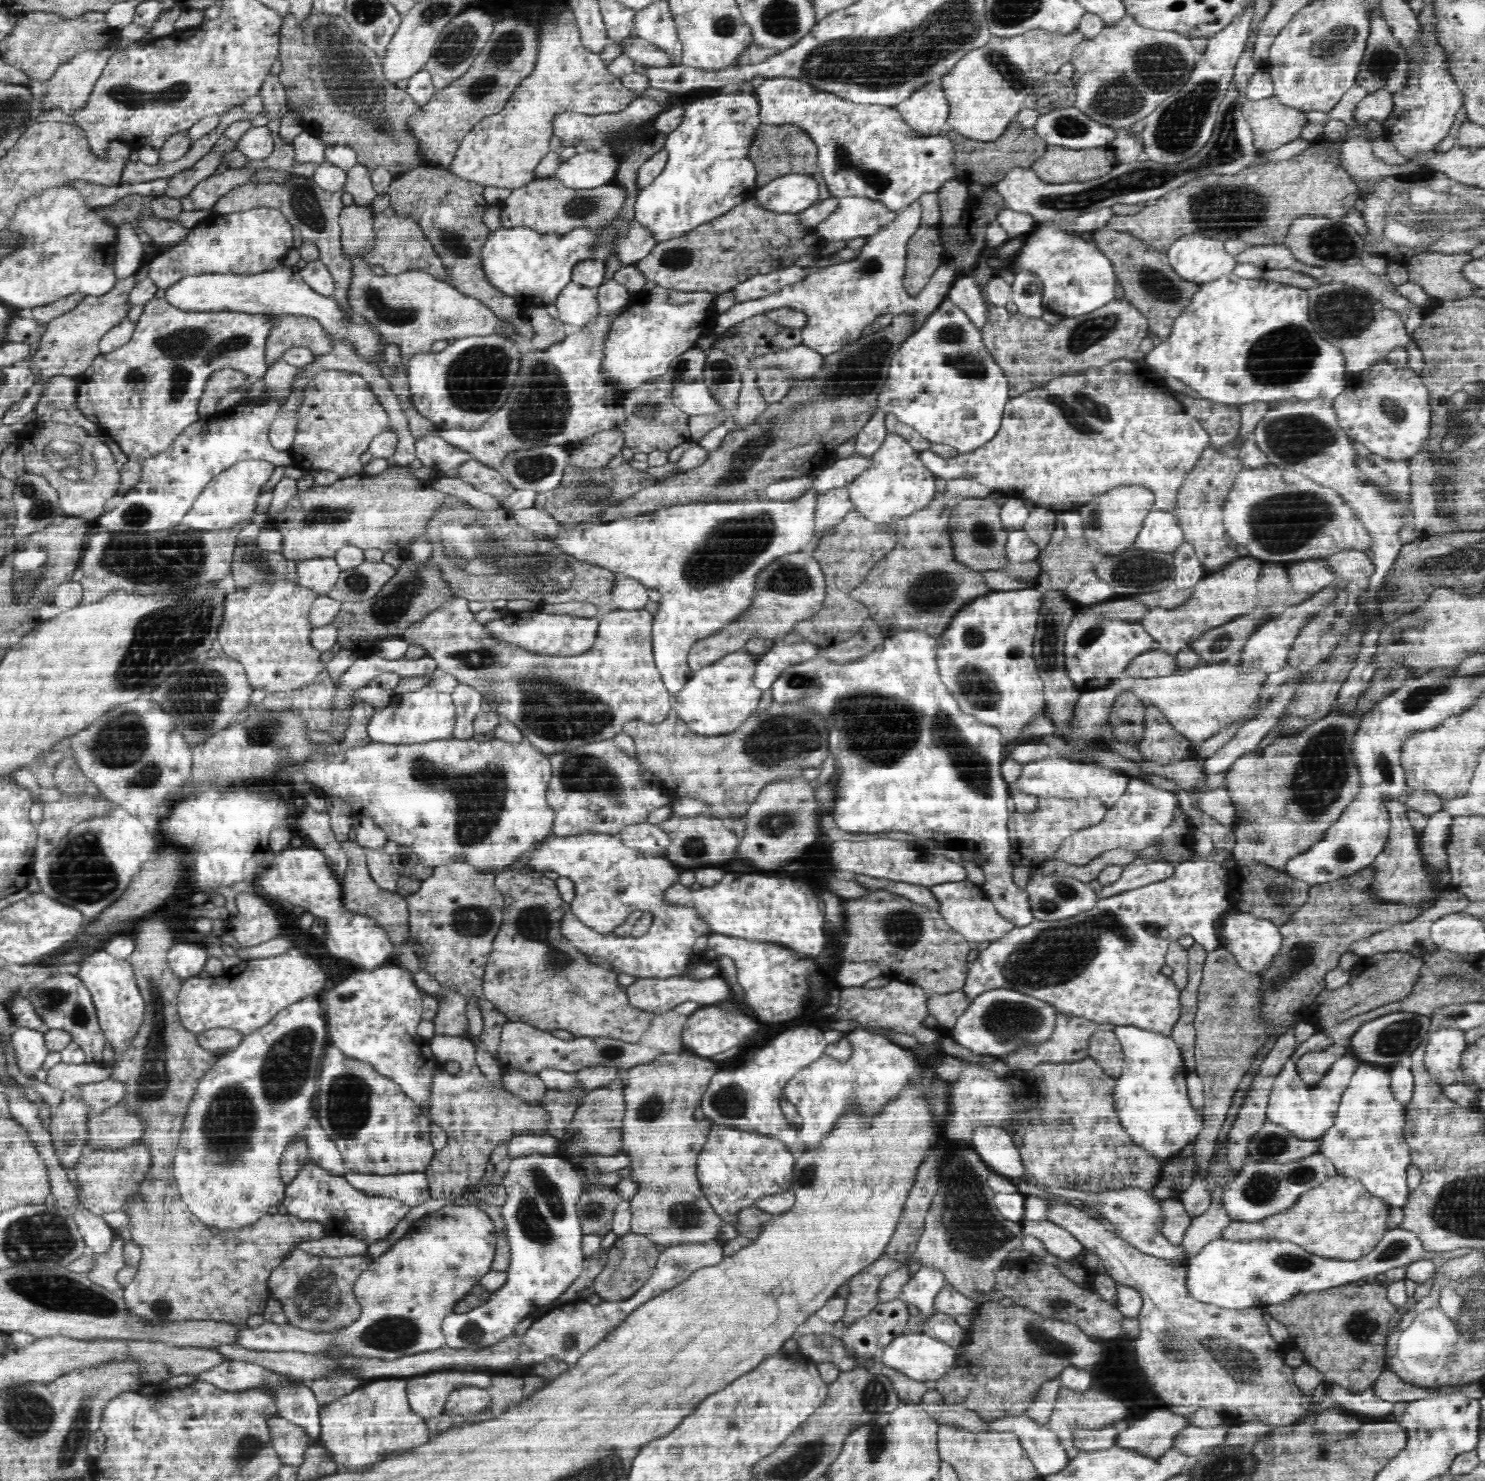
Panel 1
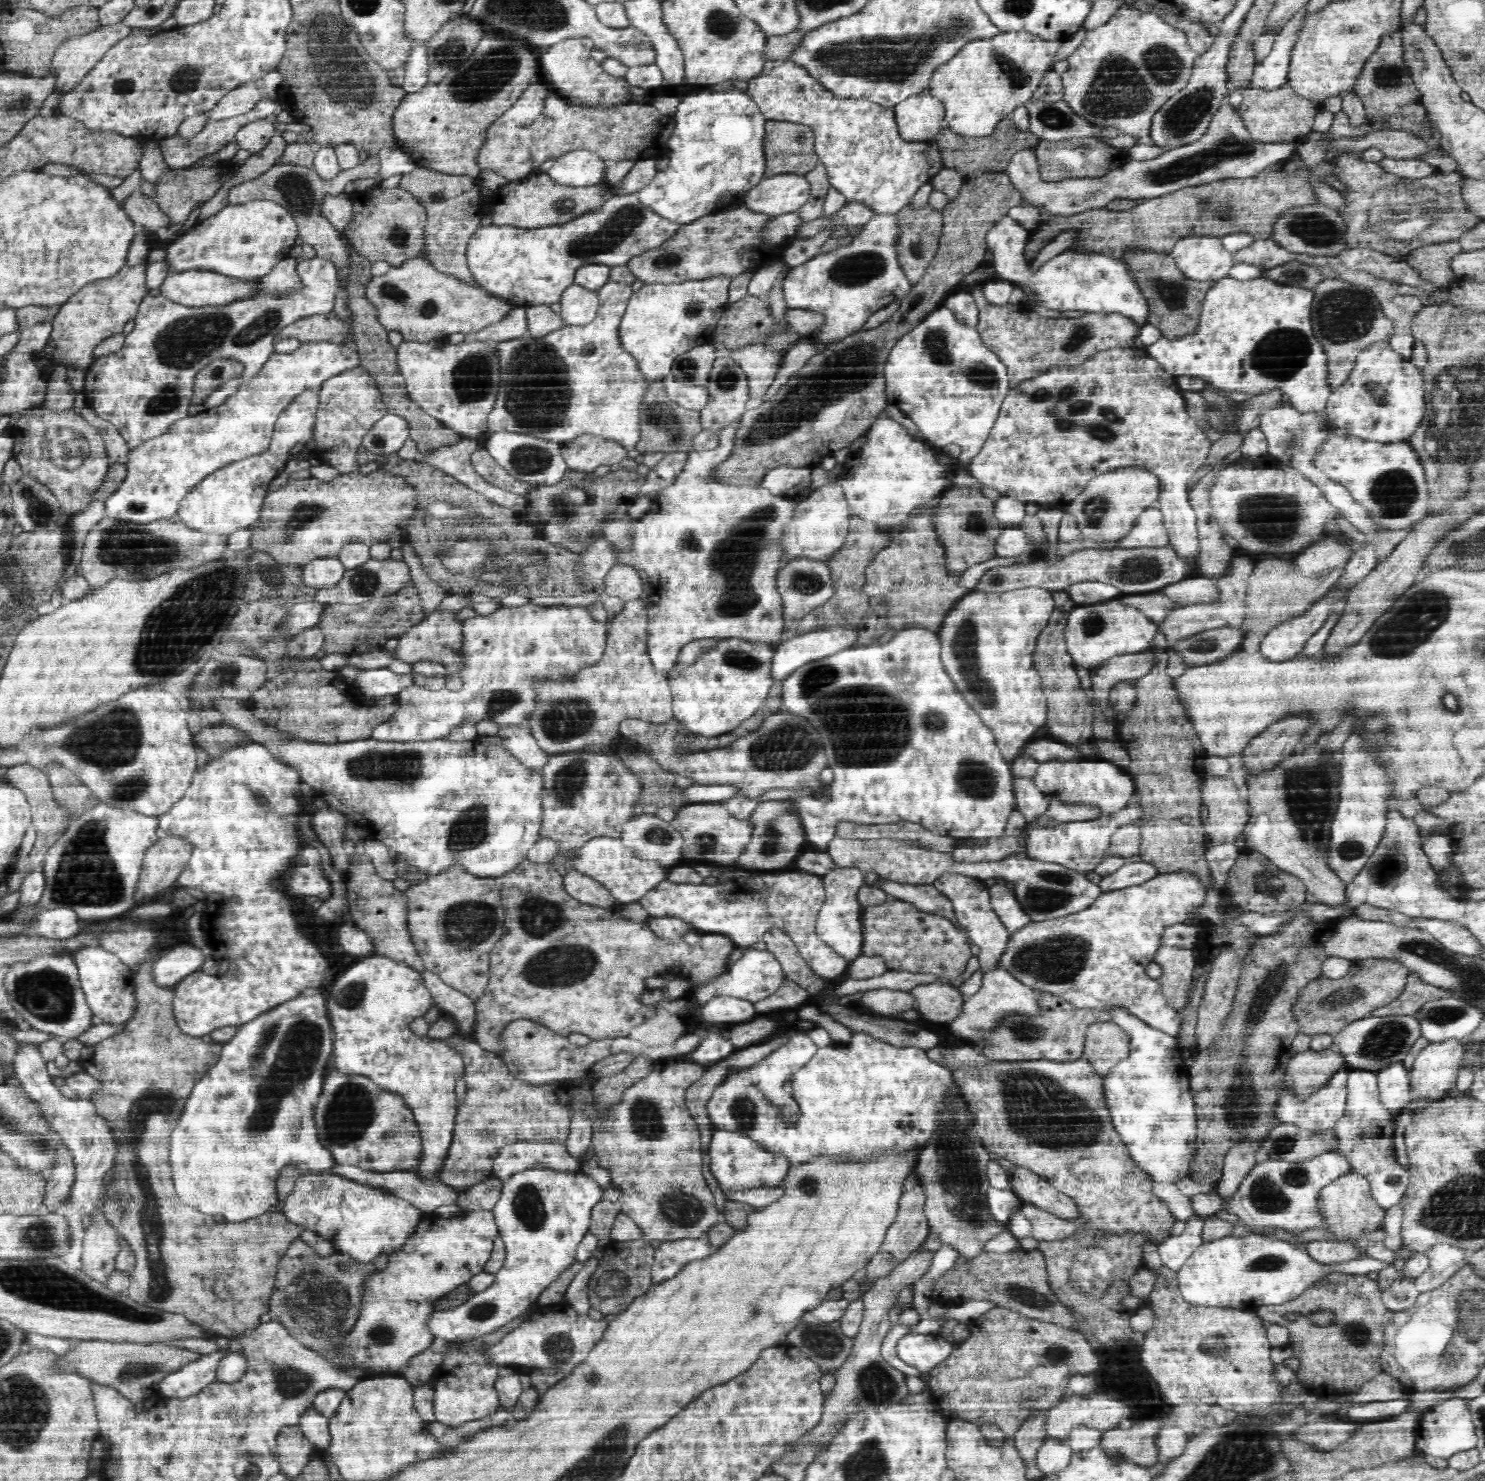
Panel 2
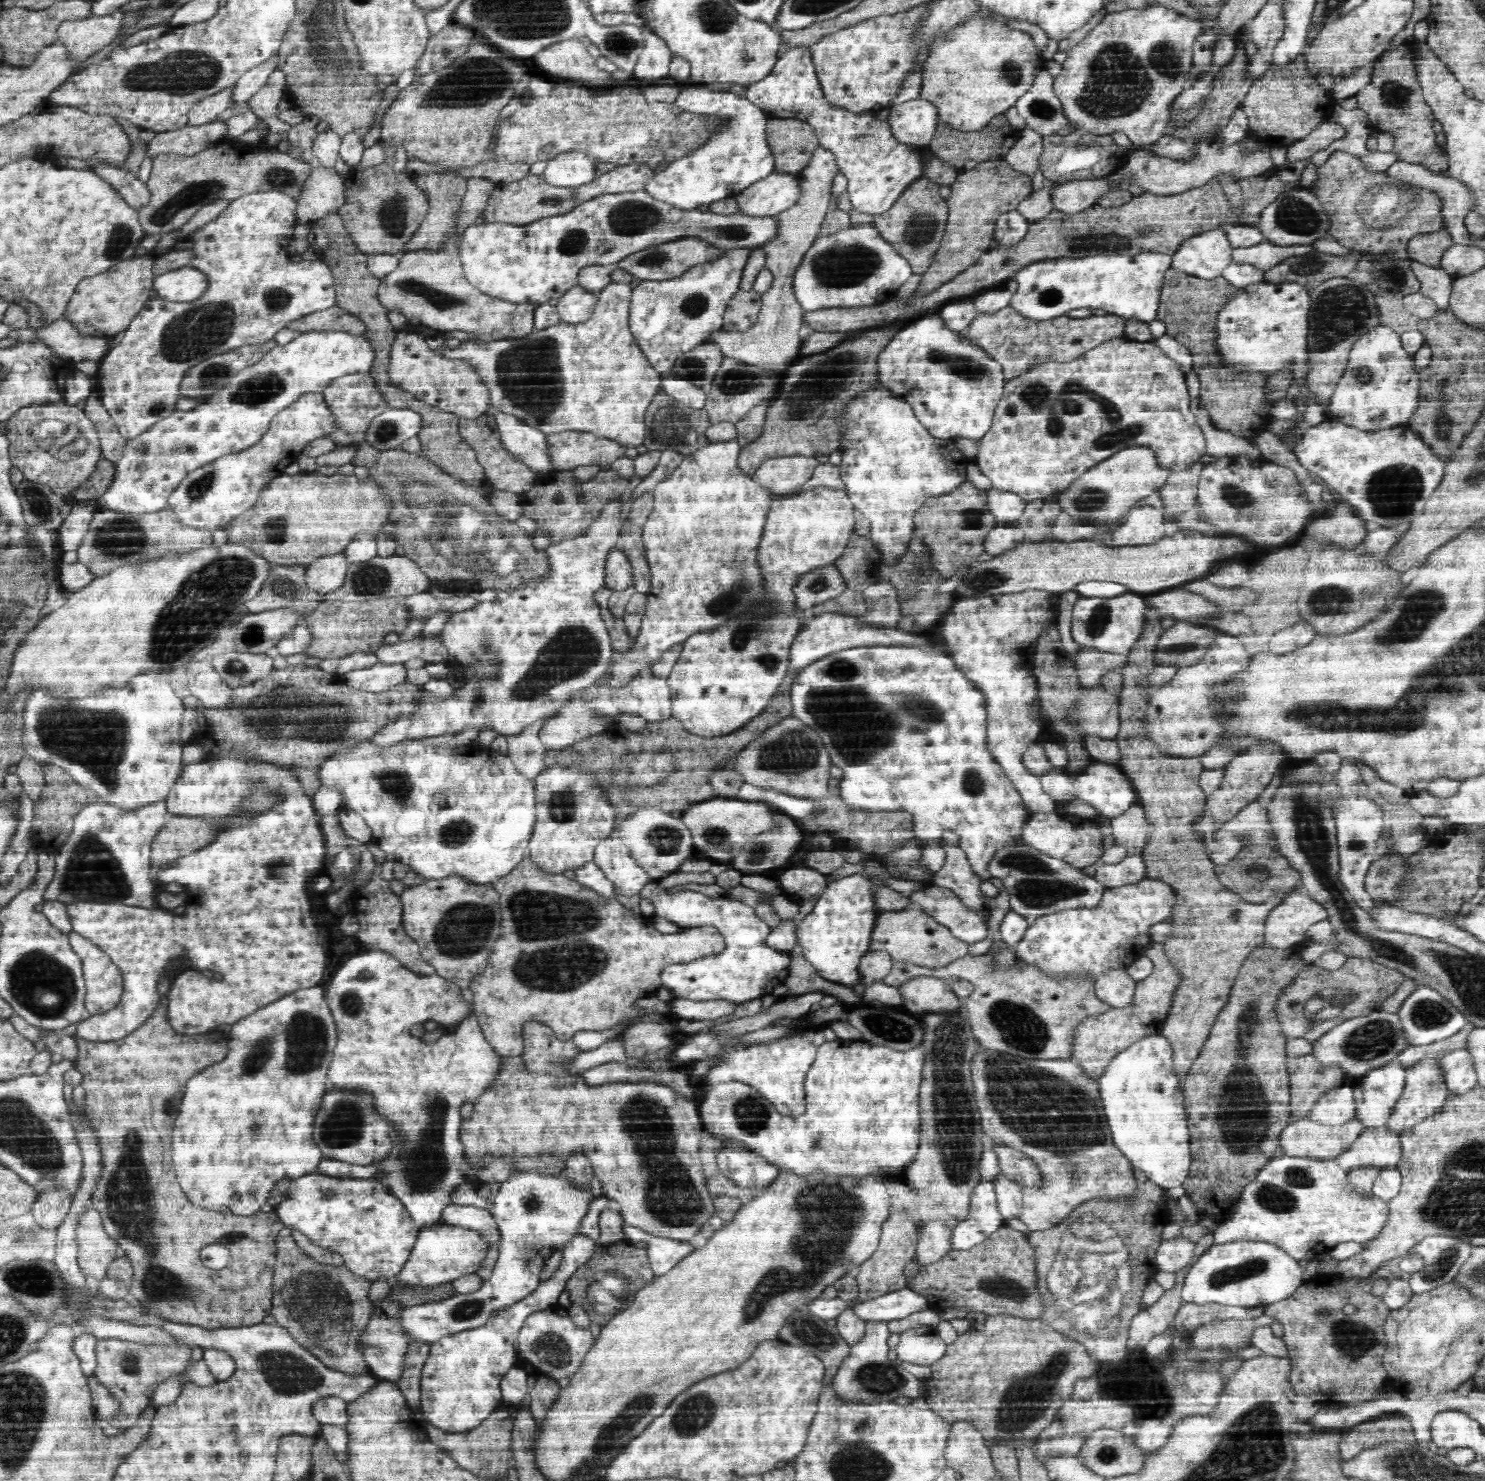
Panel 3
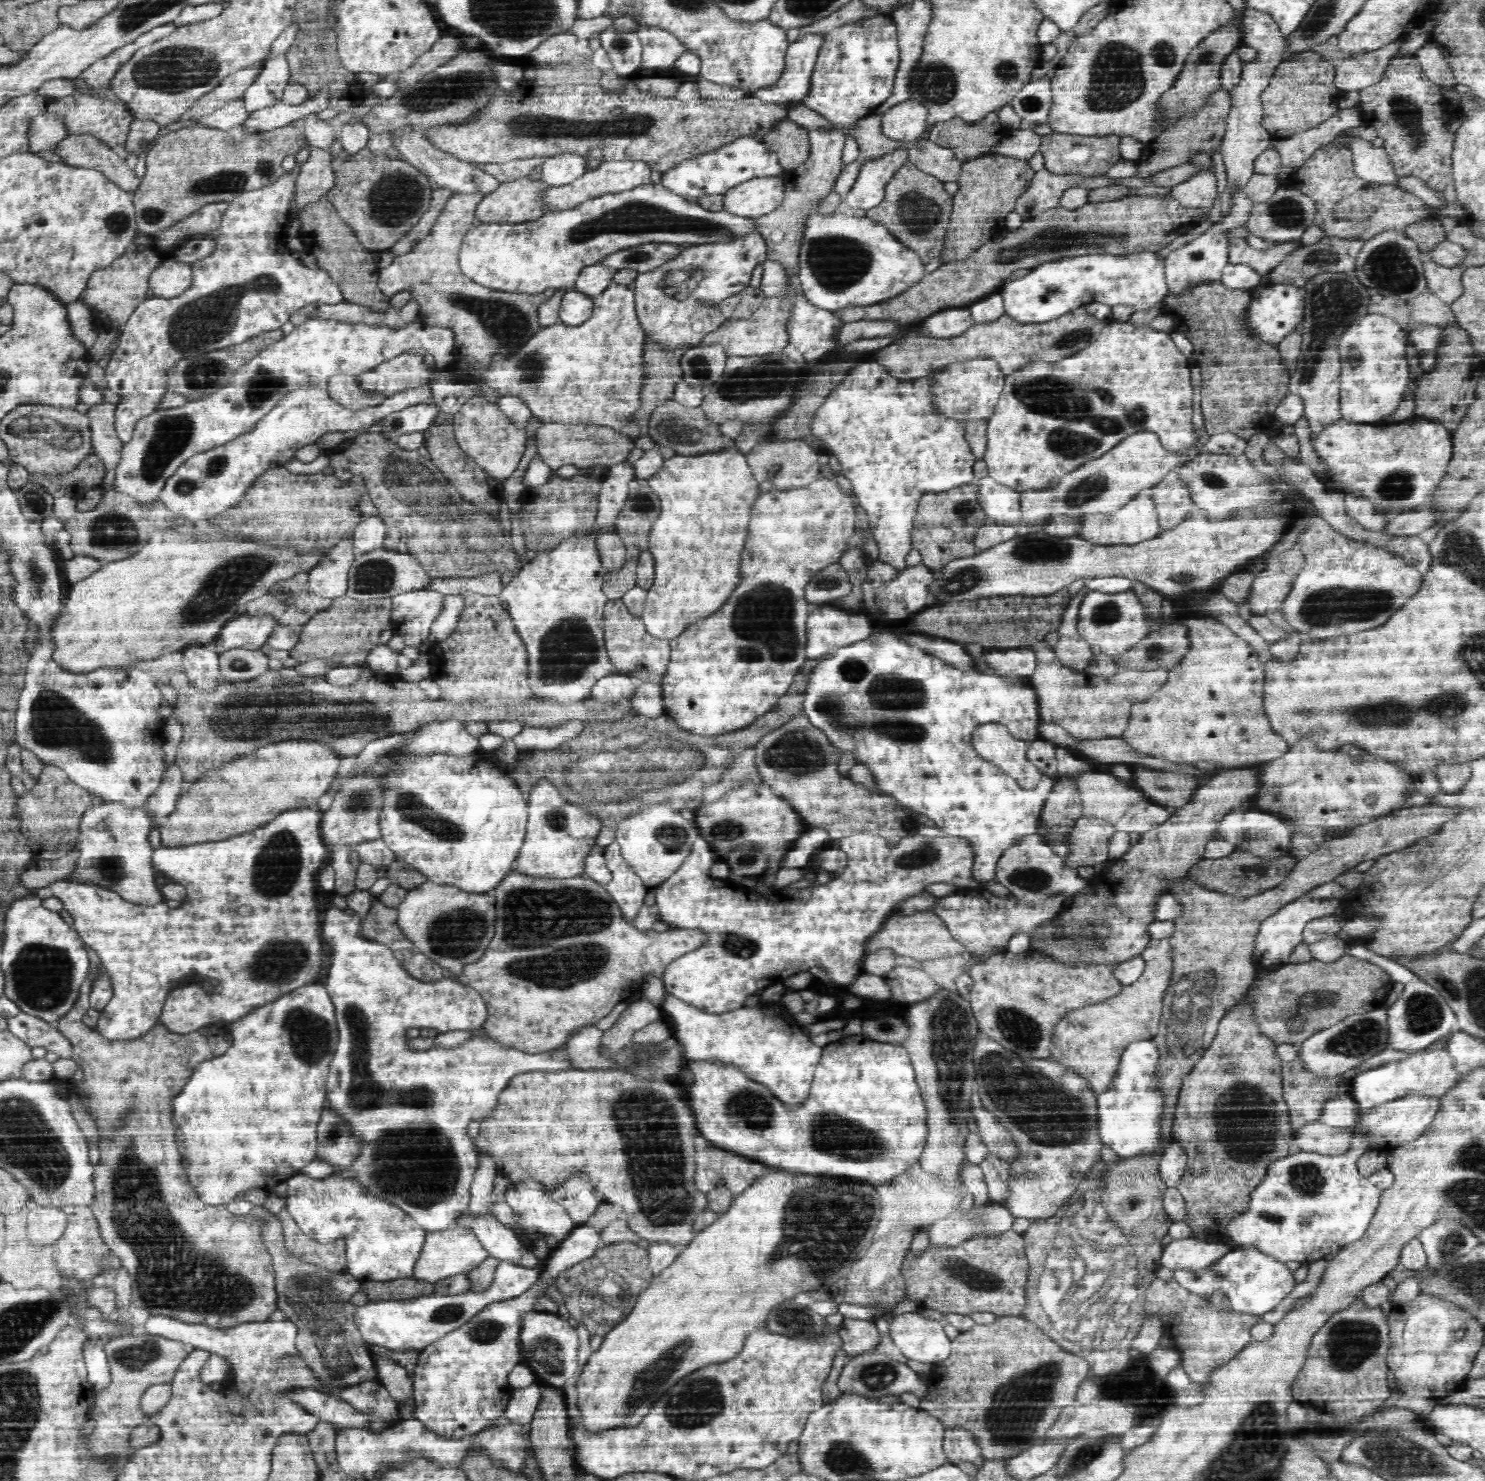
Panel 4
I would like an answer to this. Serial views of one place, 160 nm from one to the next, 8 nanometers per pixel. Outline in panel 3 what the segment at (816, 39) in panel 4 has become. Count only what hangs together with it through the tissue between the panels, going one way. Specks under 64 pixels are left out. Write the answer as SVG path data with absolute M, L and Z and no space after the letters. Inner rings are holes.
M798 44L789 48L784 47L774 70L759 83L751 84L747 88L745 98L762 109L769 118L796 118L807 122L816 131L819 144L832 150L836 155L839 170L848 177L846 189L855 212L876 215L888 210L894 204L894 200L902 194L906 185L922 175L920 160L922 160L923 148L898 142L892 136L887 122L874 123L872 113L850 114L842 109L829 108L817 79L811 45ZM858 134L865 134L867 137L863 141L858 141L856 139Z

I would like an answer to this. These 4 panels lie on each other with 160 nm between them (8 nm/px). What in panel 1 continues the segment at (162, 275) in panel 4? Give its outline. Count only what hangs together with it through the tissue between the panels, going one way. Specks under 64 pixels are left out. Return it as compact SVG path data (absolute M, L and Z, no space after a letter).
M281 263L278 268L261 272L258 274L232 274L232 273L210 273L198 274L198 276L184 276L182 280L178 280L176 284L172 284L170 288L166 288L165 299L175 306L188 312L261 312L262 314L286 314L294 316L309 316L315 318L321 325L326 334L336 343L338 340L349 340L349 344L353 344L357 348L357 355L365 360L366 364L374 364L374 360L378 360L378 356L382 356L385 345L382 345L381 334L376 331L370 323L357 324L352 317L346 319L346 315L342 315L342 309L338 307L338 301L332 296L319 295L309 284L305 283L304 277L300 273L300 266L285 266Z

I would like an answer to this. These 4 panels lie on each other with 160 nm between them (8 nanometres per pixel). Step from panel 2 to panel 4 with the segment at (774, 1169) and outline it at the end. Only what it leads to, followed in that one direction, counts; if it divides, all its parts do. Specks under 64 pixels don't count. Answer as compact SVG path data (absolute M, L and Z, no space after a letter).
M726 1156L723 1160L723 1178L724 1184L738 1196L744 1192L756 1176L762 1176L768 1172L766 1166L759 1162L748 1162L749 1159L738 1158L738 1156Z

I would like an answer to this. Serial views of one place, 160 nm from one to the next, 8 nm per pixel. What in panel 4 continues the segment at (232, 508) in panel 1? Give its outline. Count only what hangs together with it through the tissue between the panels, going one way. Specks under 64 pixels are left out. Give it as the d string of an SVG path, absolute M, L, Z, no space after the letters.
M418 384L390 395L380 405L364 408L346 408L334 400L327 388L318 385L300 386L282 396L250 430L221 446L198 452L166 480L160 502L164 502L174 514L188 520L210 520L210 516L222 513L237 504L250 484L266 470L283 467L295 457L297 450L317 442L327 432L370 427L390 413L408 408L432 398L429 384Z

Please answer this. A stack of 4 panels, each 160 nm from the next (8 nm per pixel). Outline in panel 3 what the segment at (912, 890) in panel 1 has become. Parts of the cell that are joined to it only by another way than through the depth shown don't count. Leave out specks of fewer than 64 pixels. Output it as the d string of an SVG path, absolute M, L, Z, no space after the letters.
M930 887L911 894L914 905L934 920L946 926L955 938L968 945L984 941L990 936L989 905L984 909L968 906L953 890Z

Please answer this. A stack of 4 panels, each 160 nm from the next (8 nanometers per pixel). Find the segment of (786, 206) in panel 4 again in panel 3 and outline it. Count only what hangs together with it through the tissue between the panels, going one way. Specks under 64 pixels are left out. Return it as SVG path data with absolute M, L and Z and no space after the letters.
M818 144L802 170L794 174L798 183L798 200L790 208L774 215L776 232L773 240L758 246L765 254L765 267L774 273L774 282L765 293L761 293L761 309L756 322L746 330L714 331L707 342L717 344L725 357L735 358L748 364L768 368L787 368L799 358L800 341L798 331L805 311L798 302L794 290L794 277L804 254L820 234L822 218L830 208L833 199L833 184L839 166L836 155L825 146Z

